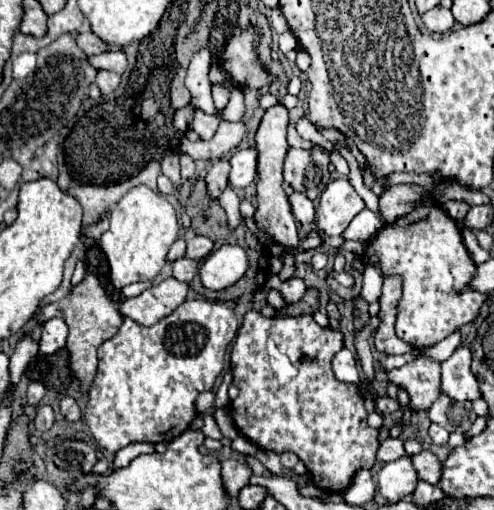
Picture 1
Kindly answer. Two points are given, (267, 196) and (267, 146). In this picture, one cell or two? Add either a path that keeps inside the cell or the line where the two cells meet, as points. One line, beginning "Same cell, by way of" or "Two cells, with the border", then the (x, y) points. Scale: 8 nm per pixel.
Same cell, by way of (268, 171)

